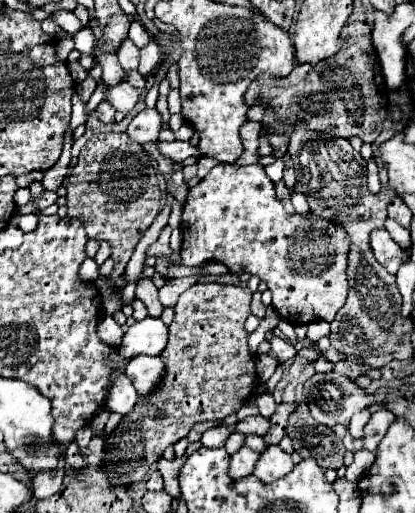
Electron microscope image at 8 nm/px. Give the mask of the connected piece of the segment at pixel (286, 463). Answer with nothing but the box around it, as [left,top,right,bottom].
[253,444,293,482]

